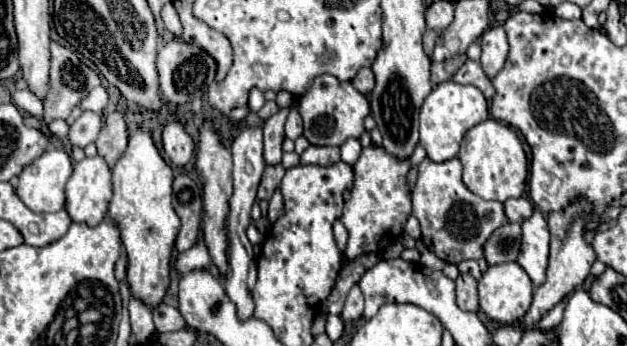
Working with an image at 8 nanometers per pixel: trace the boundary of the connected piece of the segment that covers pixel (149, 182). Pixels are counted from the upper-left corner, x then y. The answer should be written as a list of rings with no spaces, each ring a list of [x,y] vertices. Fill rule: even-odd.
[[[138,127],[128,135],[126,151],[120,155],[112,169],[114,197],[108,207],[108,215],[118,223],[122,243],[128,253],[128,285],[130,291],[156,307],[170,285],[170,253],[180,229],[180,219],[172,209],[172,169],[156,149],[150,129]]]

